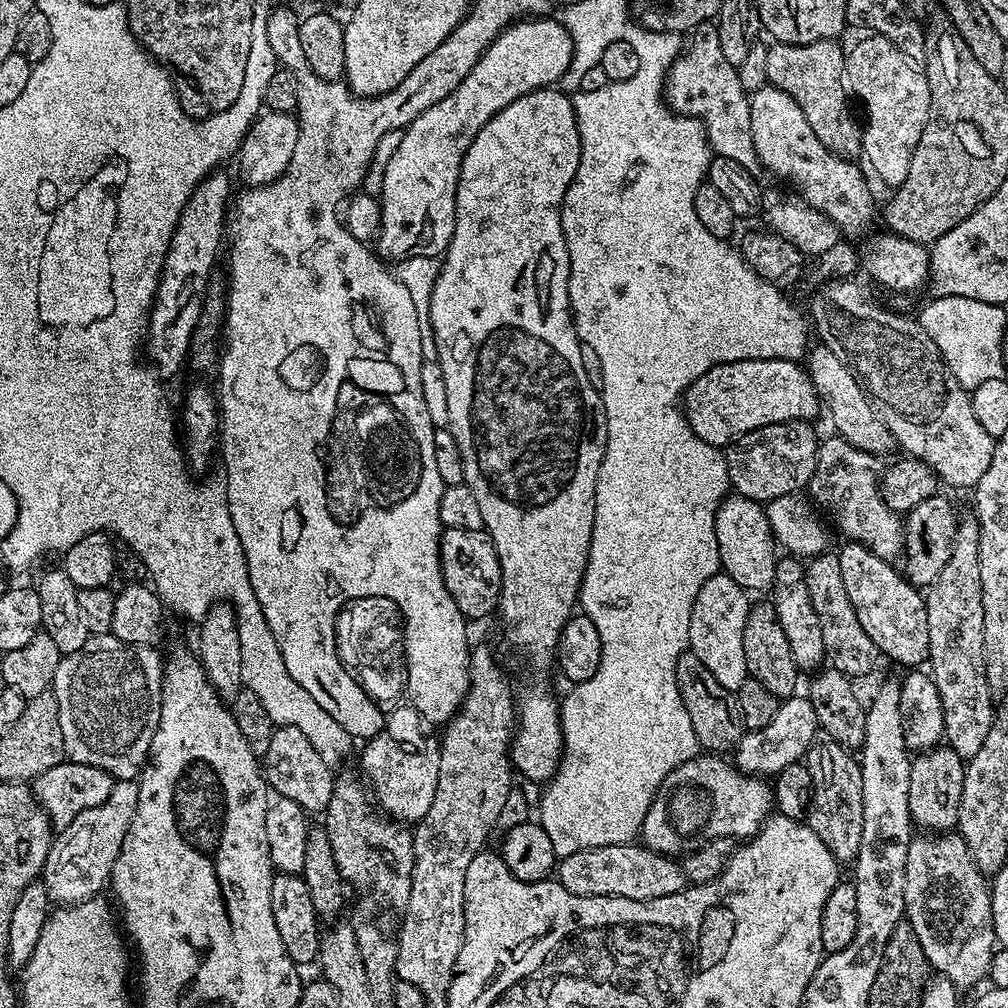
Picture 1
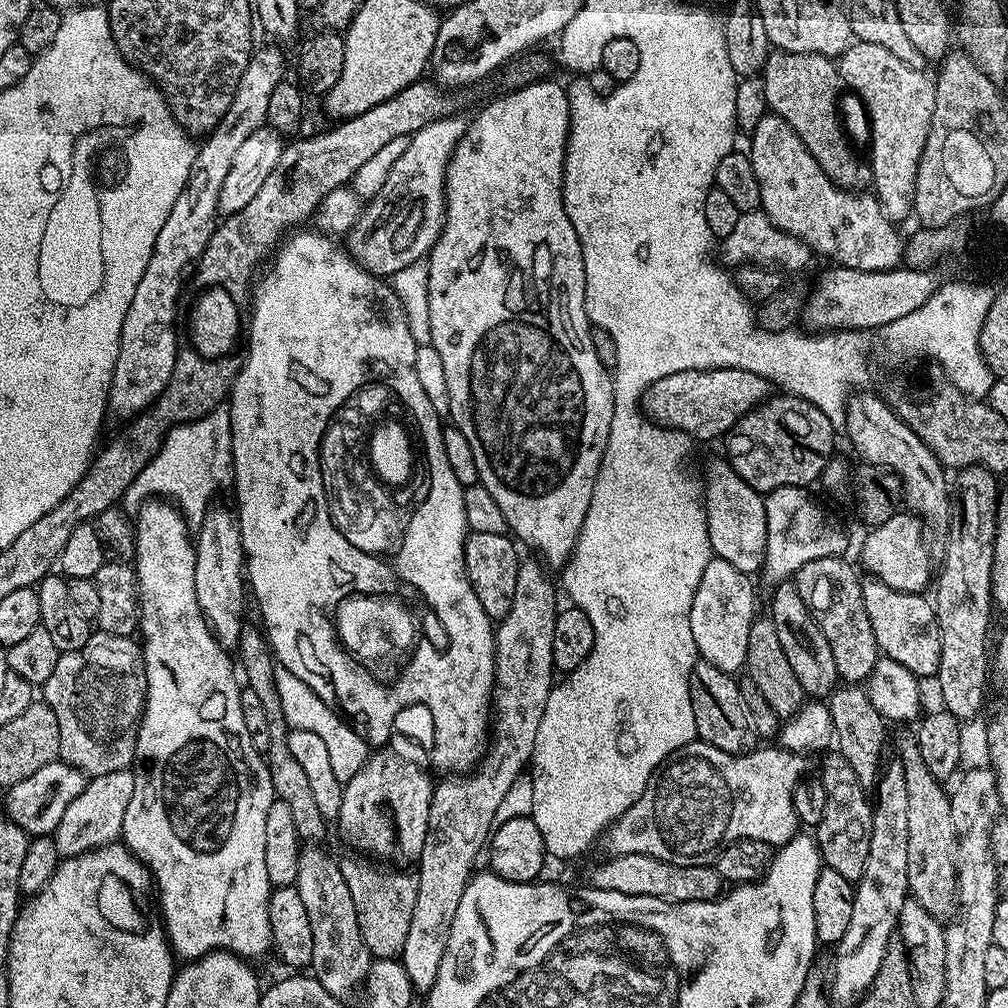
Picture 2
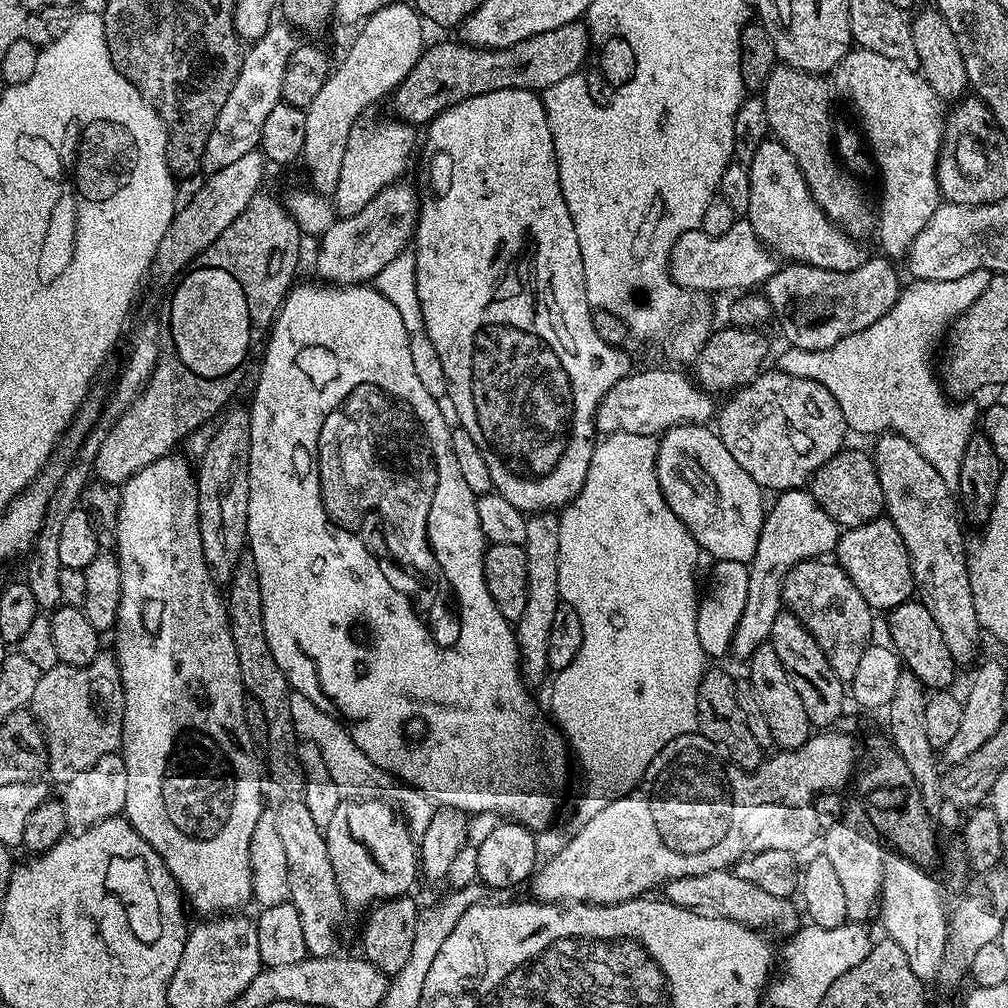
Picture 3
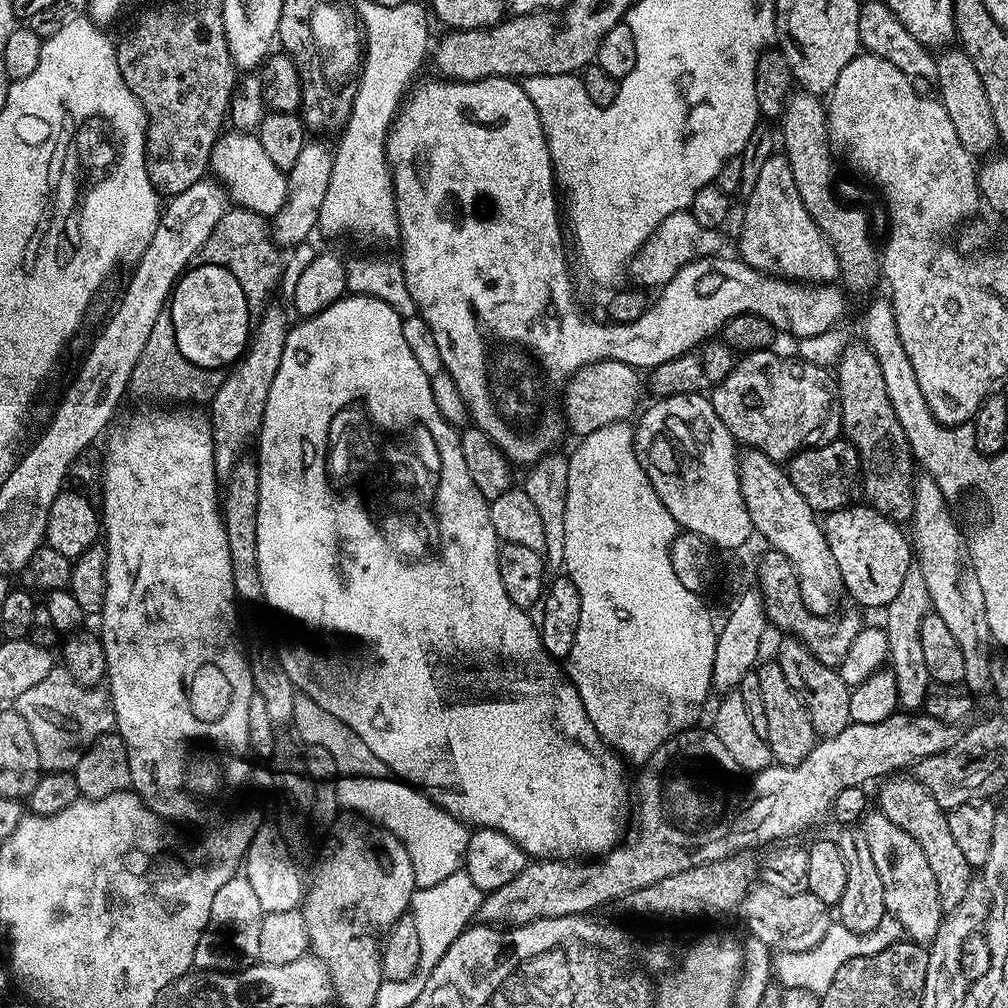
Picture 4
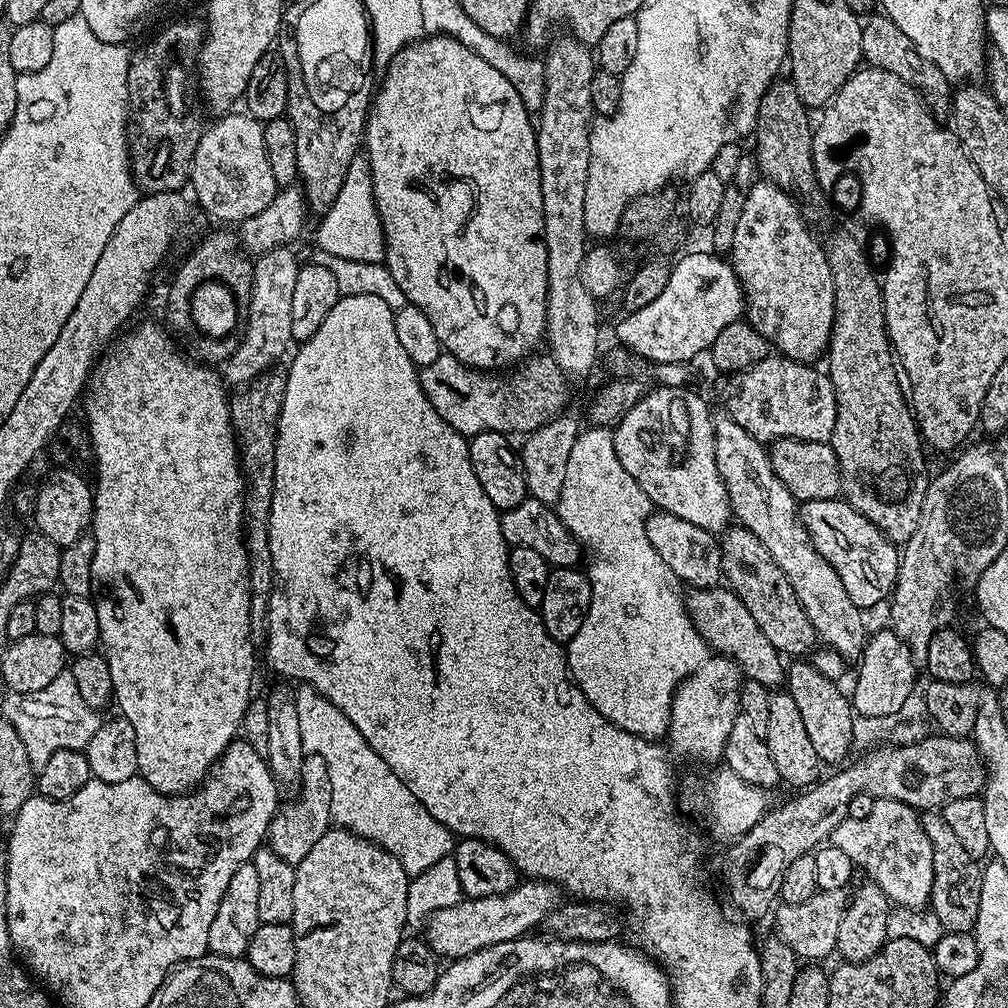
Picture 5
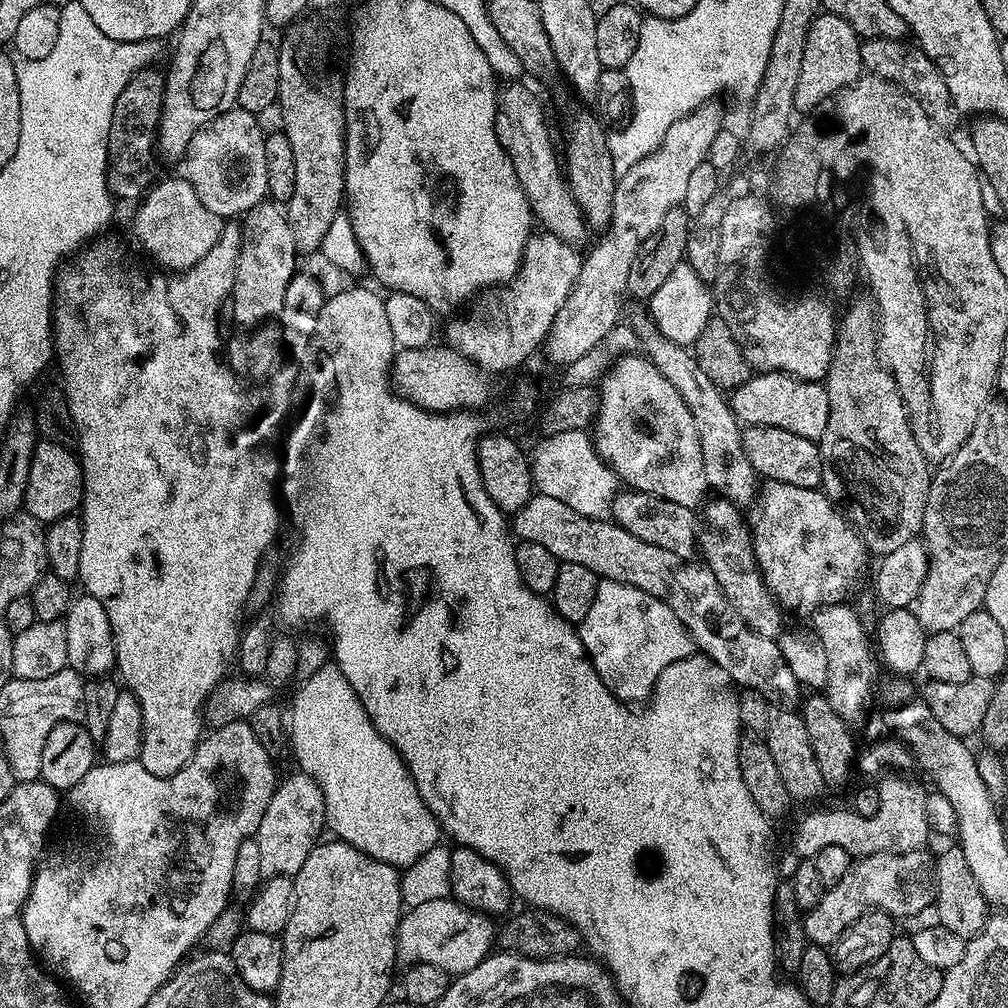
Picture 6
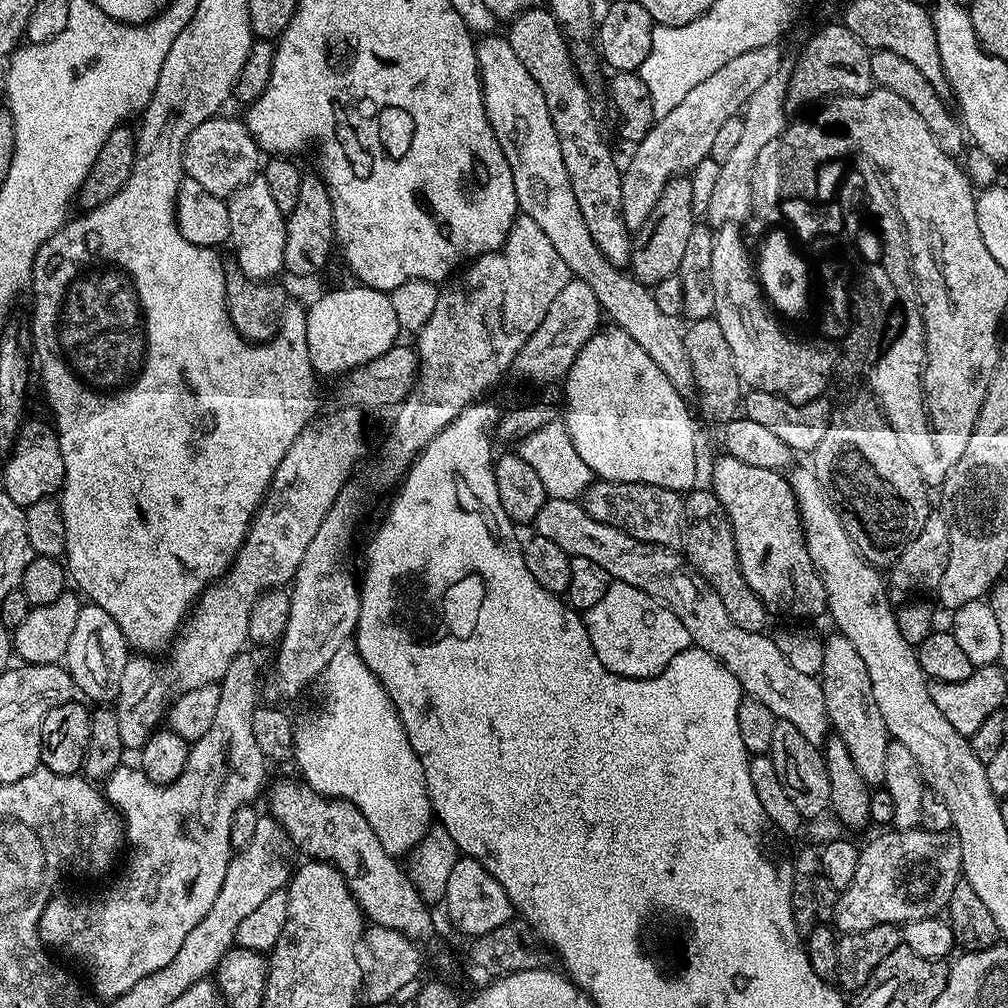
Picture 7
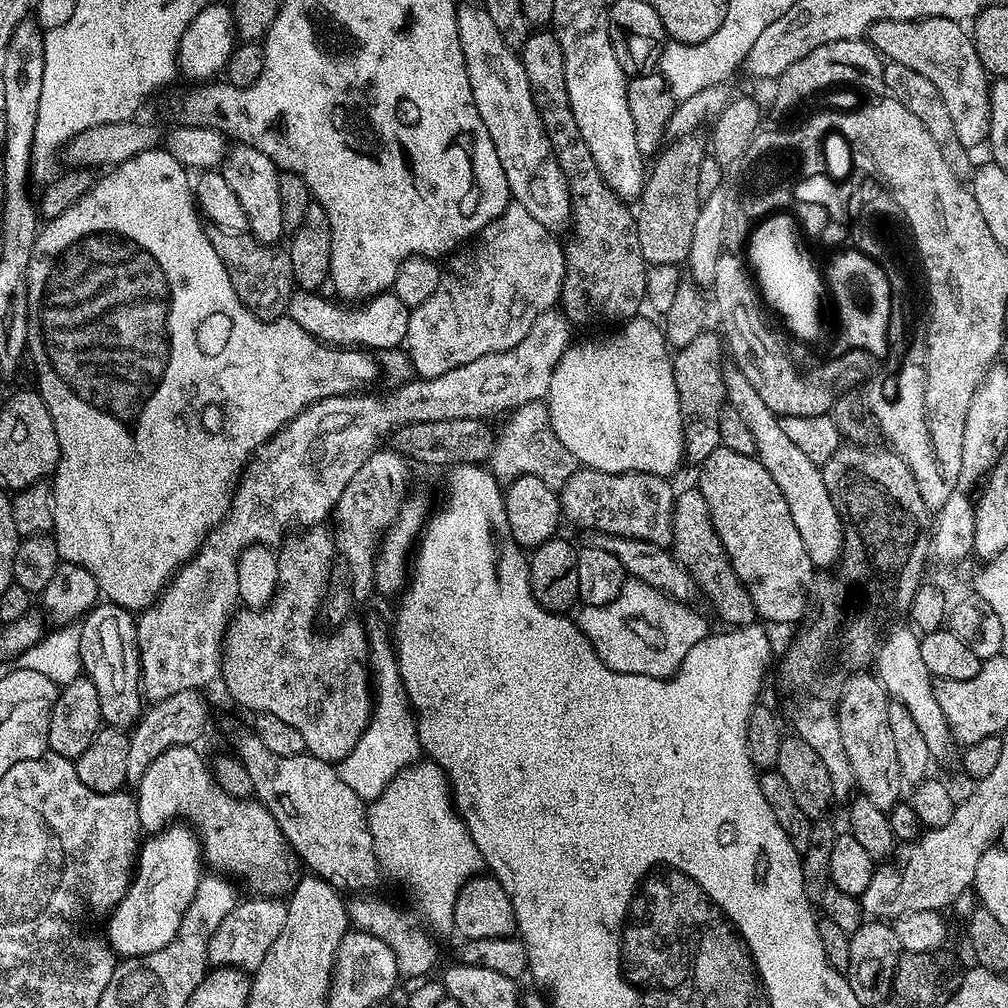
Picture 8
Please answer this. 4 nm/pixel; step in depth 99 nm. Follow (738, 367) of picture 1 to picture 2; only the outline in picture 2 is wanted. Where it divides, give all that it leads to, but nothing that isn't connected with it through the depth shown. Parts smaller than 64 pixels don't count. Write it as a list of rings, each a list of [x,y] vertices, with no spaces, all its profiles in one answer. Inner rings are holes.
[[[711,368],[710,370],[682,370],[666,378],[658,378],[644,389],[642,408],[657,424],[685,432],[693,441],[716,440],[727,437],[737,422],[751,408],[764,403],[770,395],[769,377],[750,370]]]

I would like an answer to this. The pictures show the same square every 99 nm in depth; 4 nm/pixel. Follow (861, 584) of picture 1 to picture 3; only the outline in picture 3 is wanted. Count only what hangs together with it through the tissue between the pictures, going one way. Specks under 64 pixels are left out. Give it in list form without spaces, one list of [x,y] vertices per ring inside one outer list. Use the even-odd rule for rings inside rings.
[[[919,599],[907,600],[905,604],[891,609],[887,613],[888,632],[892,635],[890,644],[900,656],[903,665],[924,683],[928,690],[948,690],[956,680],[958,665],[946,647],[946,638],[942,638],[942,630],[938,630],[938,622],[934,622],[934,614],[926,610]]]

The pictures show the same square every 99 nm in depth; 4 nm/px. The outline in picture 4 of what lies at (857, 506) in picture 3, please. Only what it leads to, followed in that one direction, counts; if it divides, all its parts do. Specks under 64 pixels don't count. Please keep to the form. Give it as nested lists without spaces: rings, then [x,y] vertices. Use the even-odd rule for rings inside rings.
[[[837,438],[817,448],[805,448],[787,461],[786,471],[794,490],[806,498],[806,502],[818,514],[837,512],[853,503],[852,495],[857,495],[862,484],[860,455],[849,440]]]

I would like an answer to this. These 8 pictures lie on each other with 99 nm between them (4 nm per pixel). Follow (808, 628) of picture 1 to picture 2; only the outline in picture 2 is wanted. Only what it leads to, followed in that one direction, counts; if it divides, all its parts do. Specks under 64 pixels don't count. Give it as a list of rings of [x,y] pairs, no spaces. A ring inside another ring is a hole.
[[[785,582],[775,585],[772,592],[772,609],[770,615],[778,638],[782,645],[782,651],[790,666],[794,670],[798,682],[802,682],[802,690],[808,698],[827,698],[836,691],[838,677],[834,666],[834,653],[830,650],[830,642],[826,634],[822,634],[822,626],[810,614],[806,602],[802,602],[802,594],[798,594],[795,583]]]

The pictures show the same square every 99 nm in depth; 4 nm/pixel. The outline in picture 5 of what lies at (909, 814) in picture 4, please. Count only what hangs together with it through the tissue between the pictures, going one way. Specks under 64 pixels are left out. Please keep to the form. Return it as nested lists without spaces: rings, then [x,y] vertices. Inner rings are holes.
[[[930,810],[921,815],[922,826],[932,844],[934,878],[929,909],[938,916],[947,932],[972,932],[976,927],[982,890],[983,867],[977,857],[967,853],[941,813]]]

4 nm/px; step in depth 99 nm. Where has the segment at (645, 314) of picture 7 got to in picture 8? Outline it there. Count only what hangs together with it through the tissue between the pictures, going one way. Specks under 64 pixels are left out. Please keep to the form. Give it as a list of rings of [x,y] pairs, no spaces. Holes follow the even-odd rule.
[[[461,3],[456,9],[456,22],[474,106],[478,106],[482,122],[486,122],[486,130],[490,130],[494,150],[498,150],[498,162],[502,162],[511,199],[526,206],[530,215],[538,218],[538,222],[553,234],[560,234],[563,228],[565,231],[569,227],[572,218],[568,180],[554,158],[538,106],[534,106],[534,94],[530,94],[530,78],[526,78],[524,63],[517,49],[511,48],[498,33],[481,5]]]

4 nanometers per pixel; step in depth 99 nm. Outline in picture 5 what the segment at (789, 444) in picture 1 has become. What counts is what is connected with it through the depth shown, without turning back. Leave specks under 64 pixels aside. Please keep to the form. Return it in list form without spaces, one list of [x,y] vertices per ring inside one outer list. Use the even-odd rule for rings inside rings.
[[[769,354],[762,362],[731,373],[720,388],[723,411],[746,434],[761,442],[798,438],[810,442],[831,441],[836,417],[836,395],[827,371],[803,364],[783,354]]]

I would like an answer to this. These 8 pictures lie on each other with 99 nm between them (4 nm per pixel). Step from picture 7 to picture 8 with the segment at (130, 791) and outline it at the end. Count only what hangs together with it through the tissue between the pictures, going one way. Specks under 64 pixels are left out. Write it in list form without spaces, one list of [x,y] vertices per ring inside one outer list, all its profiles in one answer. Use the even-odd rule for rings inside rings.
[[[172,822],[149,835],[141,843],[132,883],[106,920],[106,939],[113,953],[120,958],[145,956],[173,940],[194,898],[194,890],[198,890],[201,875],[200,841],[187,823]]]

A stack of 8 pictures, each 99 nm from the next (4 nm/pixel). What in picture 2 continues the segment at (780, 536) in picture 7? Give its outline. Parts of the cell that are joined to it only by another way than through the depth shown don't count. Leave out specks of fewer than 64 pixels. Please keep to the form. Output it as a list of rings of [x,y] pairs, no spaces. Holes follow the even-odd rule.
[[[898,510],[886,522],[875,525],[860,548],[860,560],[864,563],[863,571],[871,579],[881,580],[899,592],[923,593],[924,587],[934,580],[934,564],[928,557],[928,544],[924,541],[925,525],[919,516],[907,511]]]

